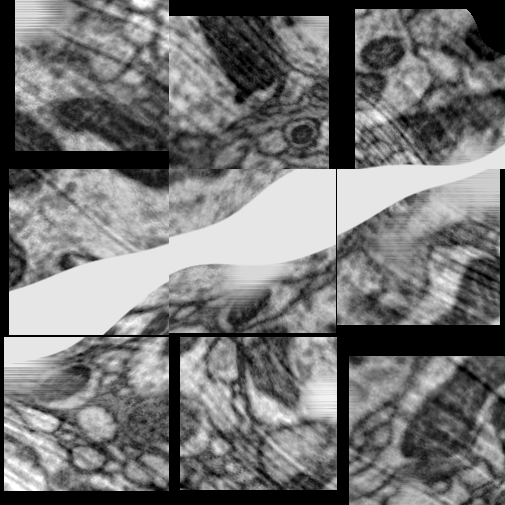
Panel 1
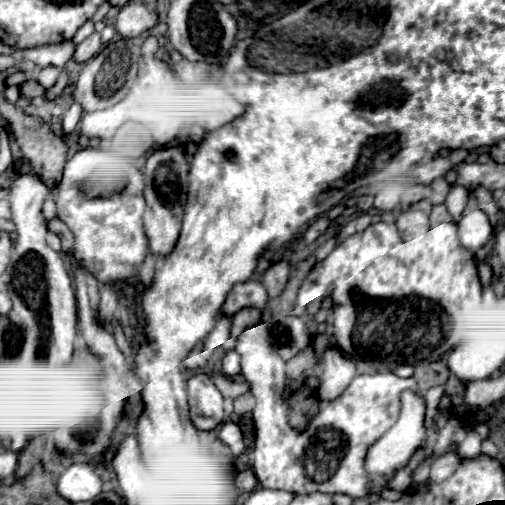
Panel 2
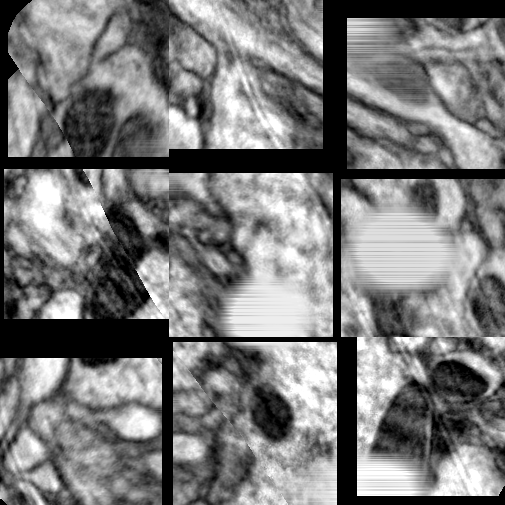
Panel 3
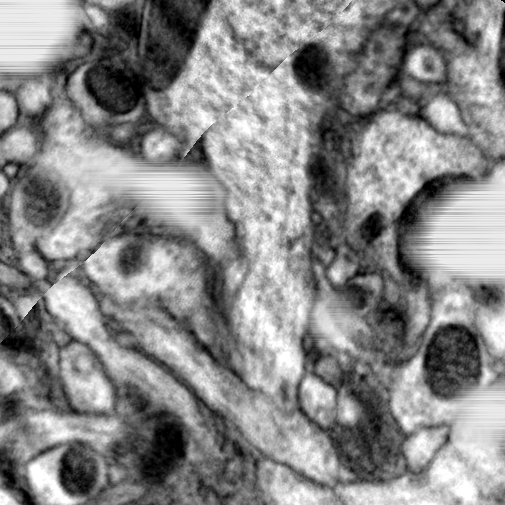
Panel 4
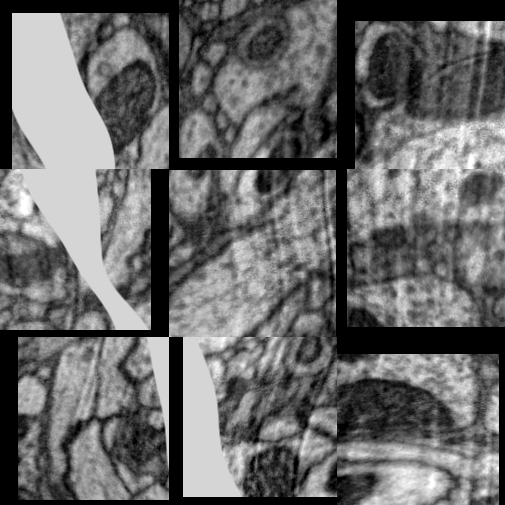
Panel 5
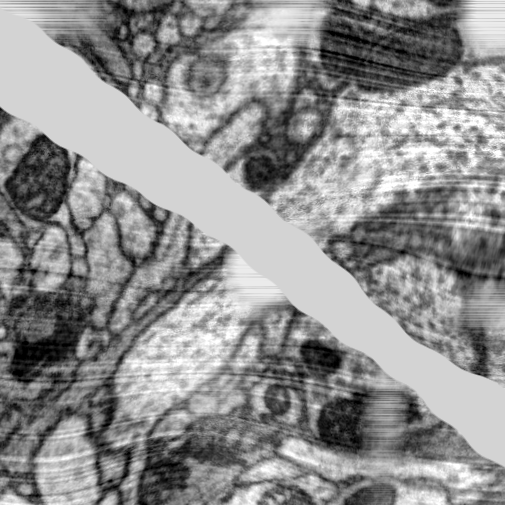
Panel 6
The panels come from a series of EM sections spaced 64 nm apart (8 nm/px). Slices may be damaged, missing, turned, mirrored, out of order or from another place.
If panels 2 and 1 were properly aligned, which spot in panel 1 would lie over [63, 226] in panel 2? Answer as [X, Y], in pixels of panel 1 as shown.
[354, 442]

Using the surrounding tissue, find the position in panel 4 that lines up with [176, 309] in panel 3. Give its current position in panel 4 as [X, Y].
[376, 171]

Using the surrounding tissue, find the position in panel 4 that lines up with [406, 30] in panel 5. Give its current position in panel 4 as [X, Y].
[93, 56]

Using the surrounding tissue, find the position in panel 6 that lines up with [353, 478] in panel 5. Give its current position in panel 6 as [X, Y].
[375, 491]

